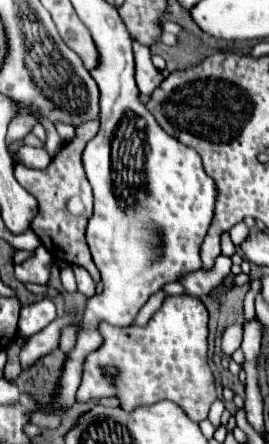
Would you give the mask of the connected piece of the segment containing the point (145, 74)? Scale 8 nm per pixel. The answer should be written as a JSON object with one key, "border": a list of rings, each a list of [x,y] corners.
{"border":[[[133,41],[133,55],[135,61],[135,80],[141,95],[150,94],[159,87],[164,80],[161,71],[152,63],[152,54],[149,47]]]}

